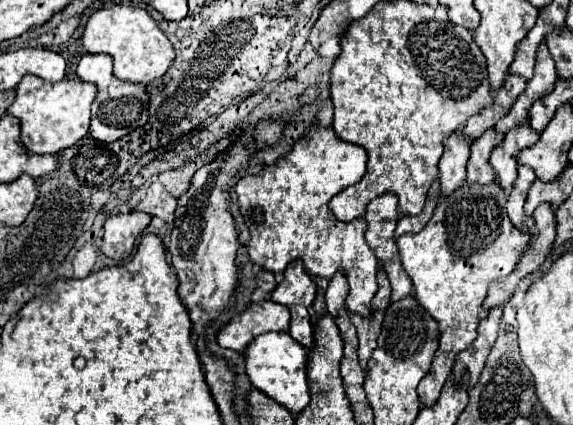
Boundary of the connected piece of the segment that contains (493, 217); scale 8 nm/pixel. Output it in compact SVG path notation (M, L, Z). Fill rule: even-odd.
M497 180L491 182L491 186L471 186L471 182L465 182L459 190L455 190L455 194L449 194L437 204L431 222L427 222L427 226L419 234L403 234L397 240L403 268L413 280L415 298L439 322L439 332L441 332L439 348L433 356L433 364L417 386L419 400L425 406L433 406L437 402L443 384L451 376L455 356L473 344L477 336L477 326L479 326L479 310L487 296L489 284L495 278L501 278L513 272L515 264L519 262L521 254L525 252L531 240L531 234L523 234L521 230L515 230L513 222L507 218L505 202L507 202L507 192L501 190Z

